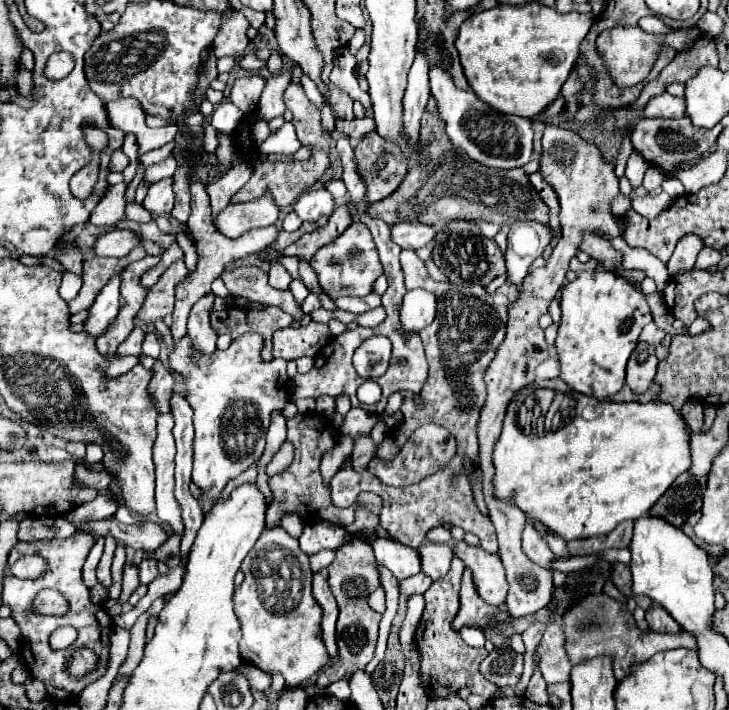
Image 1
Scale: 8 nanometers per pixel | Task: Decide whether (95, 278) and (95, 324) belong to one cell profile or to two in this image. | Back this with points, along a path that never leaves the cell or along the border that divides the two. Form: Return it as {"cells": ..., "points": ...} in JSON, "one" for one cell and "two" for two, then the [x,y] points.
{"cells":"two","points":[[90,308],[94,304],[98,293],[107,285],[110,277],[121,272]]}

